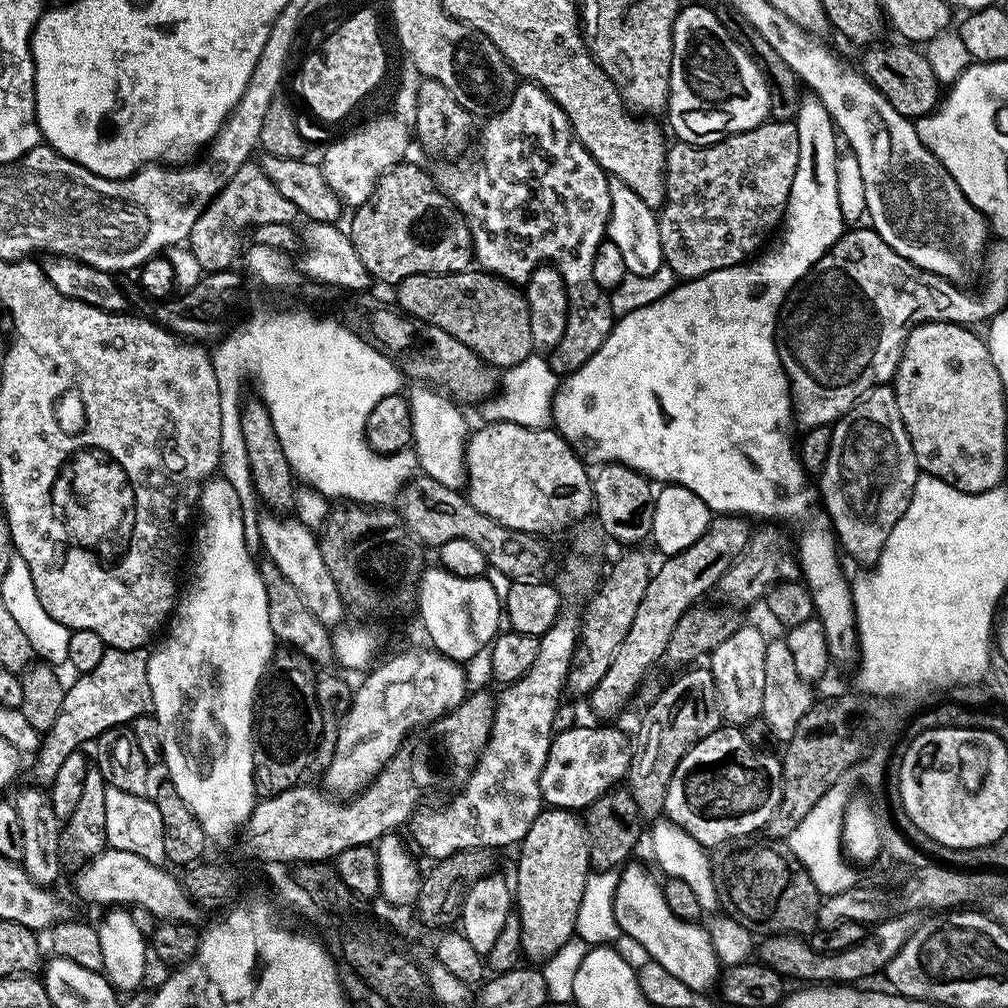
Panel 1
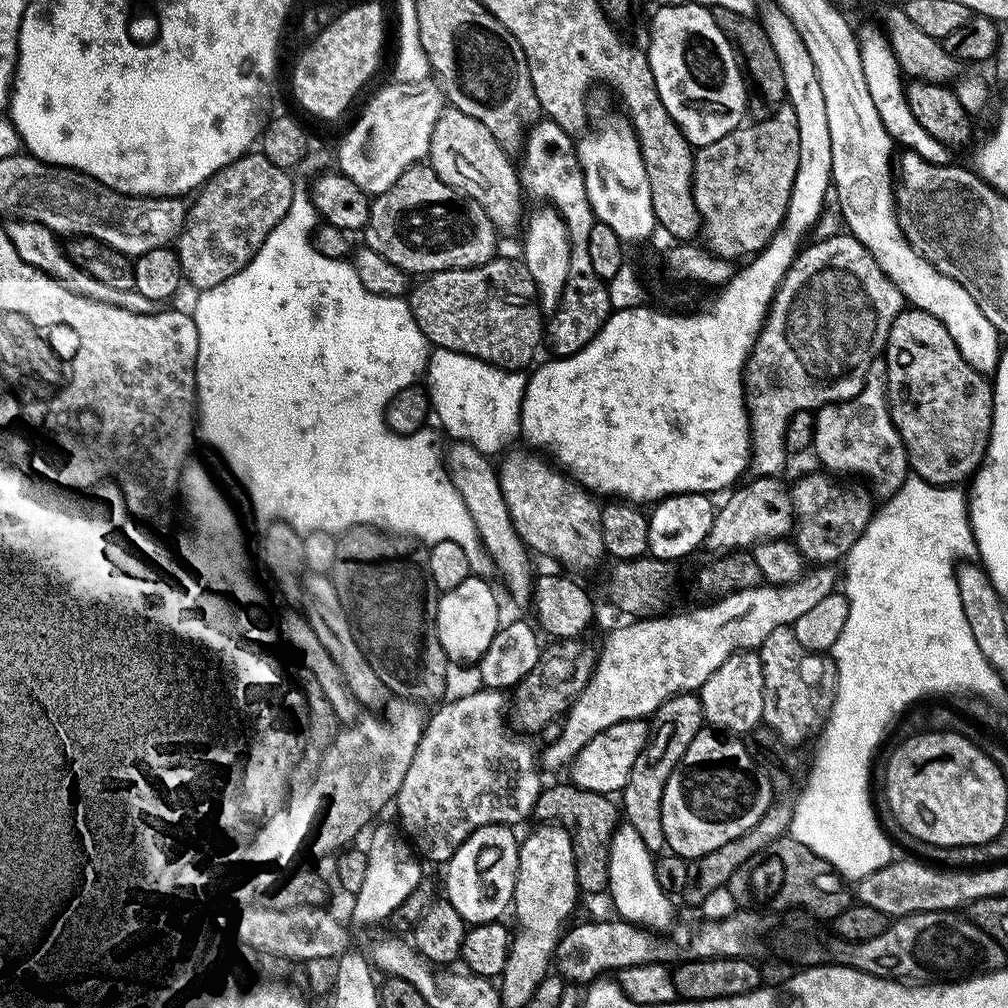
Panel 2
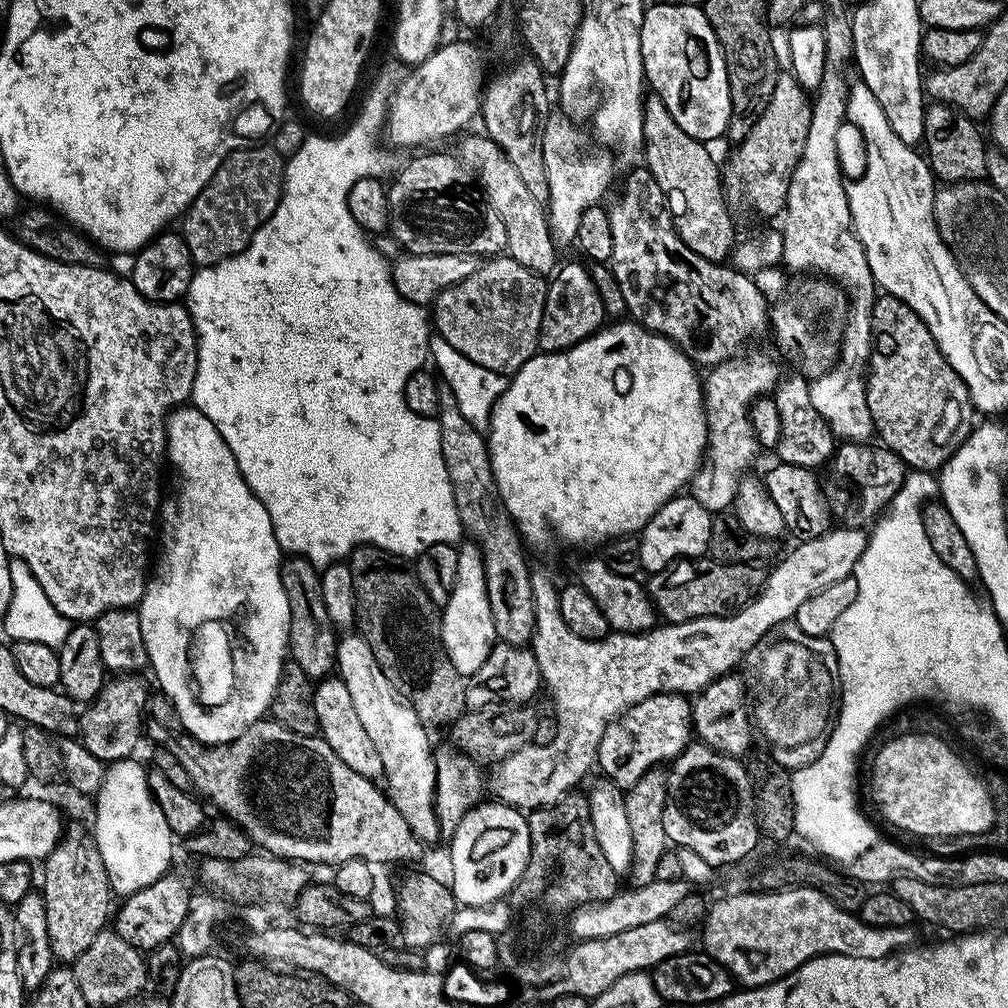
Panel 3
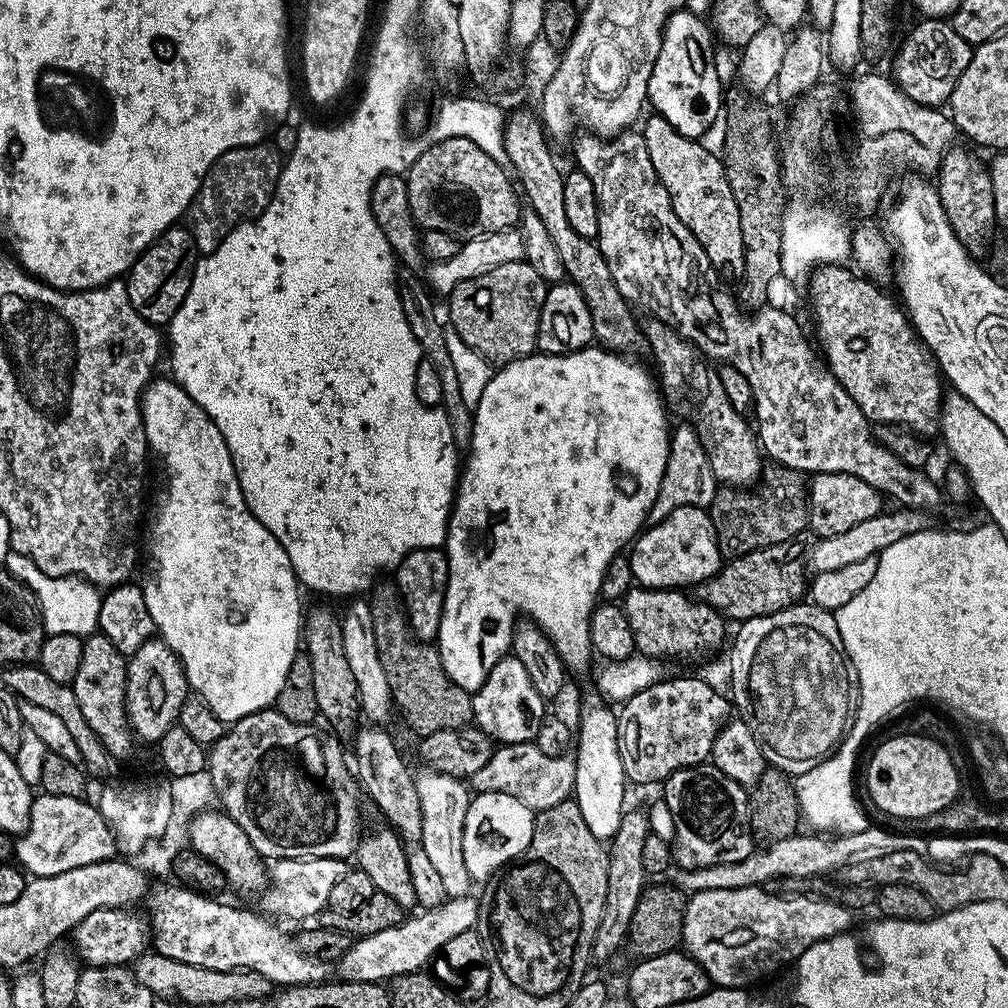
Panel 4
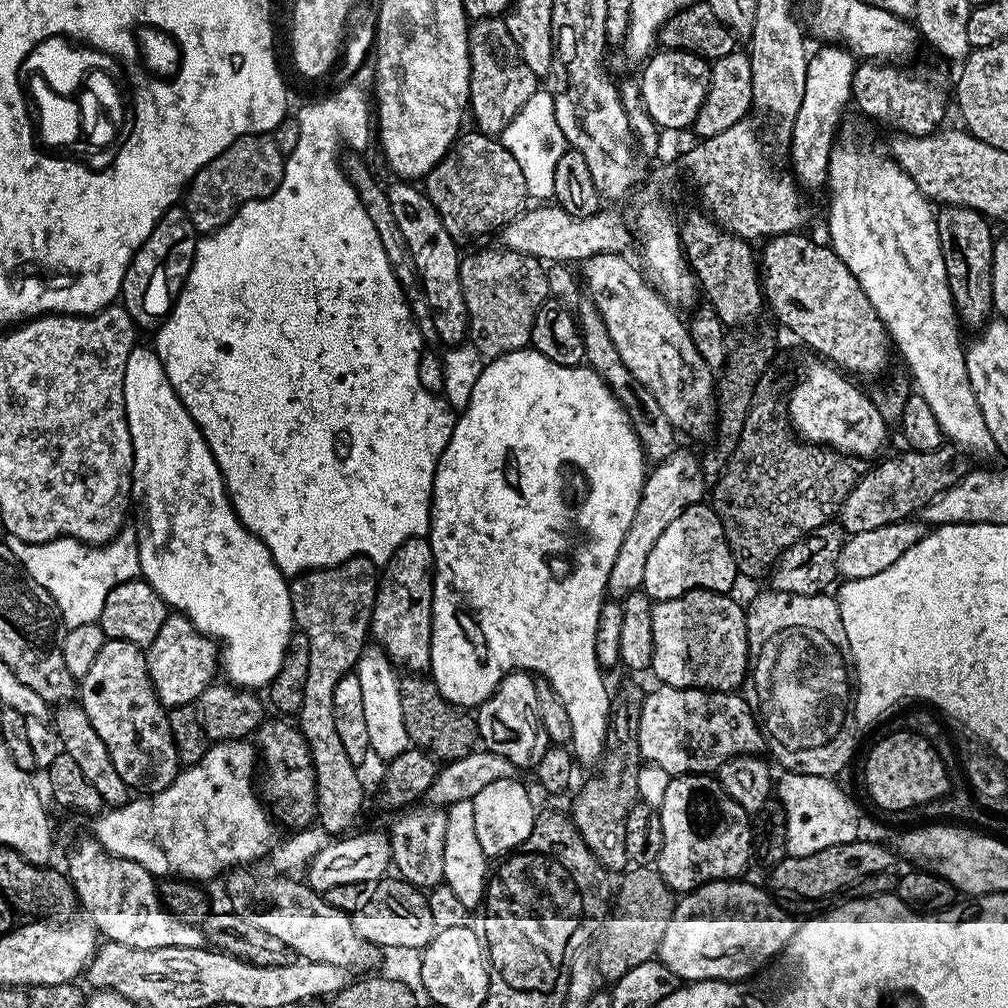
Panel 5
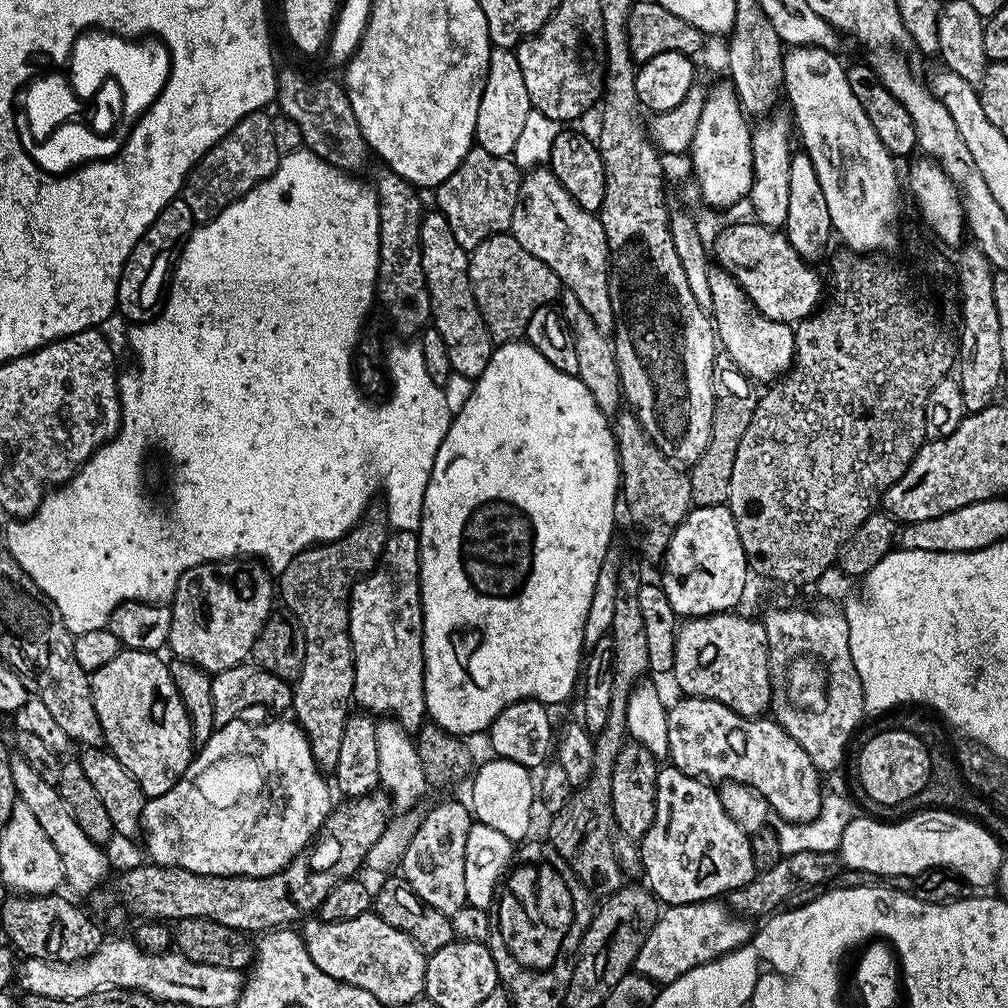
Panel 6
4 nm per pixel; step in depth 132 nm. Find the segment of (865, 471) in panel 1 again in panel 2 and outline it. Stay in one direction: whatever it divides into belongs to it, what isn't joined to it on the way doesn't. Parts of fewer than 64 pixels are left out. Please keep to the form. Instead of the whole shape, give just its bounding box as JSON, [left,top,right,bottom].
[811,359,910,498]

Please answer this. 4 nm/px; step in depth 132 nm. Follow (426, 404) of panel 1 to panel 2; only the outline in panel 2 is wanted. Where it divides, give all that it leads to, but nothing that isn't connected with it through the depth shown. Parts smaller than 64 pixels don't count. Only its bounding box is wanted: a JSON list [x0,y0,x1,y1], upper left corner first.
[446,442,533,605]

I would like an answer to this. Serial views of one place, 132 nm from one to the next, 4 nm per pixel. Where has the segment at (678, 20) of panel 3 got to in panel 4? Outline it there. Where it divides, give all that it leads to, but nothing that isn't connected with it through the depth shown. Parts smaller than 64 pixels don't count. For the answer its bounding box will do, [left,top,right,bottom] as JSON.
[648,11,722,138]

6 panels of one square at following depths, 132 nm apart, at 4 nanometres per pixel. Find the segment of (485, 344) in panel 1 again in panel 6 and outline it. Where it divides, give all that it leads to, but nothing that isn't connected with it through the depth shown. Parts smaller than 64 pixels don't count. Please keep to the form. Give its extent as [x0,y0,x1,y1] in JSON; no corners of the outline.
[468,234,562,345]

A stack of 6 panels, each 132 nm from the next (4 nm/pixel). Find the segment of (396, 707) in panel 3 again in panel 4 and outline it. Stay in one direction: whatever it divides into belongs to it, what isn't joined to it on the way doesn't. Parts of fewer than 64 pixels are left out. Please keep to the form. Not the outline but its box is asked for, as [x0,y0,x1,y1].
[415,770,474,897]

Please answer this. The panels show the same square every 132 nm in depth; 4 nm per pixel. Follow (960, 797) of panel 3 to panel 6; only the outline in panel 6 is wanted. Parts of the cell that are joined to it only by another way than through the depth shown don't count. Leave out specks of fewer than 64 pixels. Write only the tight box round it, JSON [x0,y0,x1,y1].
[856,731,932,806]

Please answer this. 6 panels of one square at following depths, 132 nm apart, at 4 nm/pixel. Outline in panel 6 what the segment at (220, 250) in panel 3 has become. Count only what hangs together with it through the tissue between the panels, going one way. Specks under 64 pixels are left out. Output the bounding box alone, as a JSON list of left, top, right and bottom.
[182,111,282,222]

